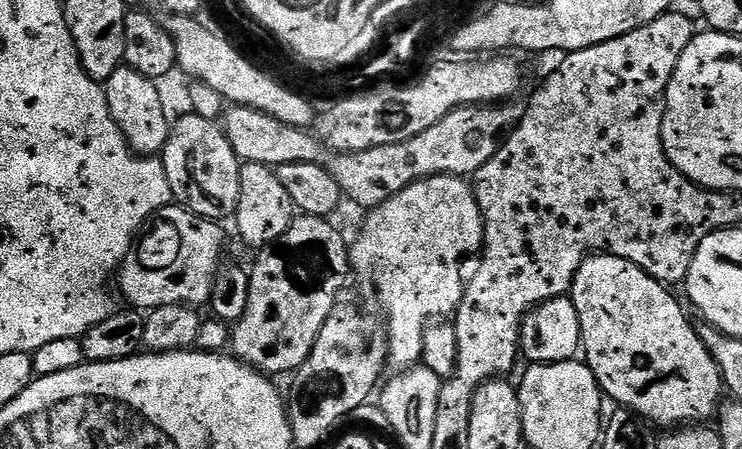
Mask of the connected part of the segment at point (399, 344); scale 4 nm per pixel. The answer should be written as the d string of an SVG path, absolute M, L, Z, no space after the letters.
M425 176L407 184L398 194L367 213L364 225L351 241L348 249L350 268L360 272L364 280L372 283L380 308L388 312L388 363L392 370L417 367L424 354L424 331L441 318L451 317L464 297L466 272L460 269L463 260L479 257L484 247L484 220L480 217L480 204L472 193L471 183L462 176Z

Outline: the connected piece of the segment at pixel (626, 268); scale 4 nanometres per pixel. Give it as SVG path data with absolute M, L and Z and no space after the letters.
M589 254L584 257L570 293L574 310L578 310L578 322L582 326L582 356L600 383L601 393L607 399L609 396L617 400L621 409L643 416L649 425L660 430L711 421L708 419L711 416L713 419L719 413L725 399L723 396L726 396L718 362L714 362L710 350L706 350L694 324L692 328L683 306L668 292L671 291L665 285L626 258Z

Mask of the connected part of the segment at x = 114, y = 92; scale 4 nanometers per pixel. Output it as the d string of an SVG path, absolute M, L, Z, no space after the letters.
M122 66L103 85L106 102L114 122L122 130L128 145L141 156L156 156L163 153L168 141L170 115L164 109L164 100L160 97L161 85L146 78L133 68Z

